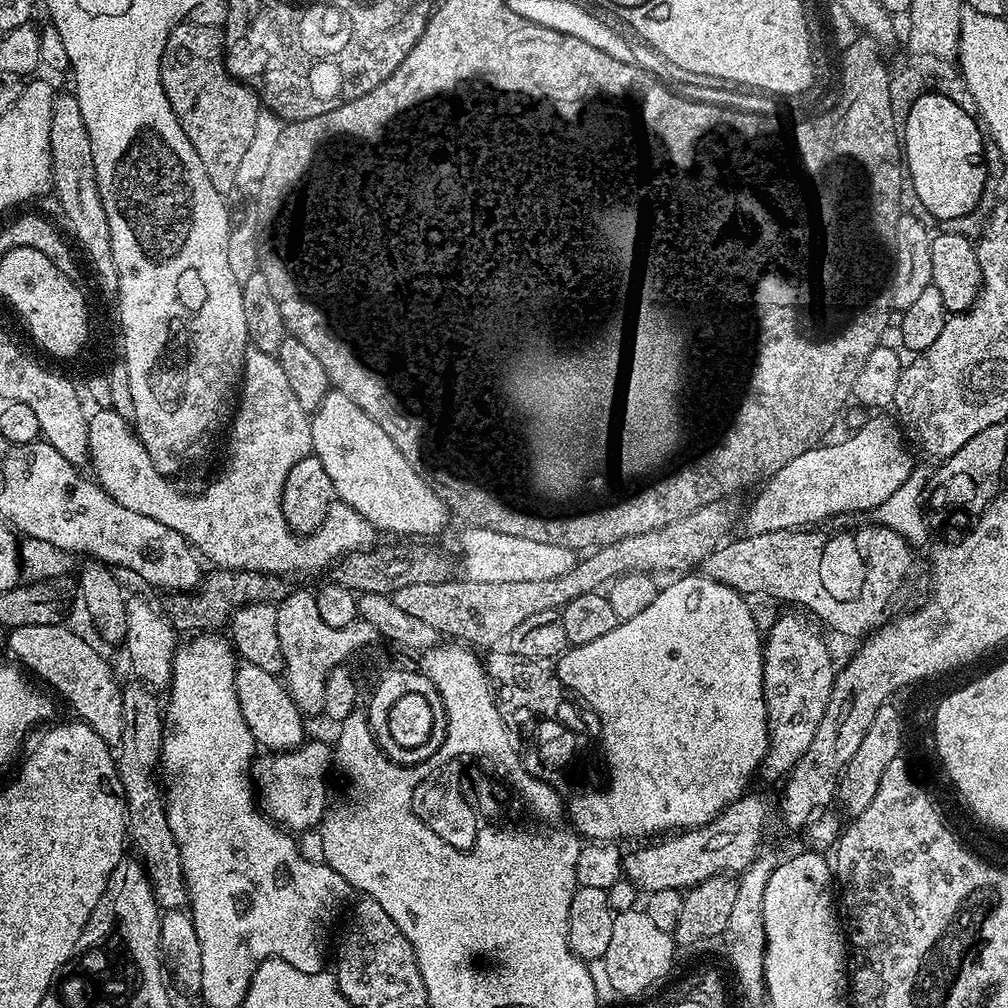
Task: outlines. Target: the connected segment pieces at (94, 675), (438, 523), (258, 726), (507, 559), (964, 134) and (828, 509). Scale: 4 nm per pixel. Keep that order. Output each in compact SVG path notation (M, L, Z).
M64 622L48 625L22 625L8 634L7 651L10 650L34 675L45 680L57 697L61 696L75 715L89 724L109 746L122 742L124 707L122 706L122 684L116 681L112 668L100 657L100 652L88 640L71 632Z
M332 390L318 405L316 411L311 413L310 419L312 452L326 468L326 474L334 484L339 503L349 504L358 514L362 514L362 518L366 518L366 522L370 522L372 527L381 533L401 532L404 535L401 537L404 538L432 538L428 536L443 530L444 523L450 520L448 508L438 498L436 489L420 473L412 469L402 450L394 446L386 430L382 430L382 426L378 426L378 422L374 422L370 414L366 414L357 404L350 402L346 394Z
M240 662L236 665L234 686L238 694L238 702L242 710L242 718L246 718L246 726L250 726L250 734L256 739L257 745L269 753L291 752L305 743L305 717L284 687L281 677L270 674L258 666Z
M485 528L463 529L464 537L460 540L460 548L464 551L463 575L474 582L539 582L545 578L559 578L575 566L577 553L566 546L554 546L550 542L534 542L534 538L518 538L514 534L502 534Z
M926 93L918 98L918 102L909 104L905 119L906 176L921 206L940 220L970 215L988 180L988 168L984 165L985 137L977 117L966 114L963 107L954 105L946 94Z
M880 412L867 417L863 426L850 434L852 436L834 444L814 446L798 454L794 462L786 462L786 466L782 466L782 470L778 470L773 476L767 477L759 489L761 492L753 498L752 505L748 508L743 535L804 530L817 525L814 523L818 520L840 516L843 512L871 513L879 508L882 502L886 502L886 498L890 498L890 494L894 494L894 490L898 490L898 486L902 486L914 474L912 456L904 446L905 441L897 419L886 415L888 414Z

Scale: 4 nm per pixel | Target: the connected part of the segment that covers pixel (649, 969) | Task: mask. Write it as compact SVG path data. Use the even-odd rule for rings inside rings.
M642 910L615 913L610 946L603 956L606 971L614 985L614 990L639 992L647 987L657 987L665 978L676 960L678 945L673 933L658 930L654 922Z

